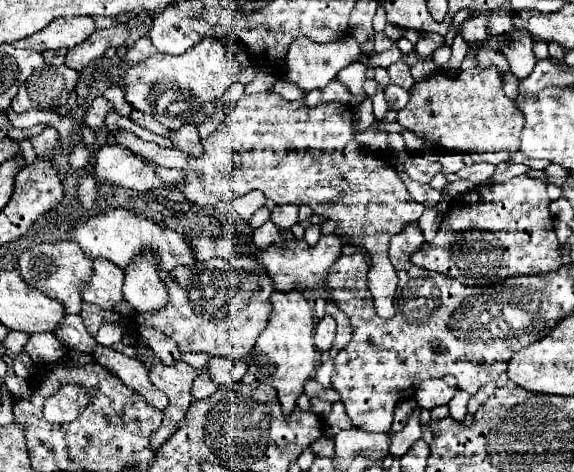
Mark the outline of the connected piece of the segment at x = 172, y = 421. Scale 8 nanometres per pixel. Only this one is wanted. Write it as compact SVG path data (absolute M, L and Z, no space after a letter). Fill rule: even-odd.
M178 361L176 365L170 365L170 367L164 363L158 363L152 367L150 381L158 389L162 389L170 399L170 403L164 409L162 425L150 437L150 449L152 451L156 451L162 445L162 441L166 441L166 437L170 437L170 433L174 433L178 423L184 419L184 415L192 403L190 385L202 371L204 369L194 369L184 361Z

